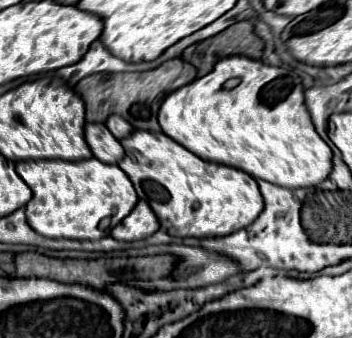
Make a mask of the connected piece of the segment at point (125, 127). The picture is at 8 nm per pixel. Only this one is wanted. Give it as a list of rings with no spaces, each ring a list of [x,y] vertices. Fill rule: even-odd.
[[[110,116],[110,118],[106,120],[106,126],[108,126],[108,130],[110,130],[118,140],[122,140],[124,136],[128,136],[128,134],[132,132],[132,126],[130,126],[124,118],[120,118],[120,116]]]

